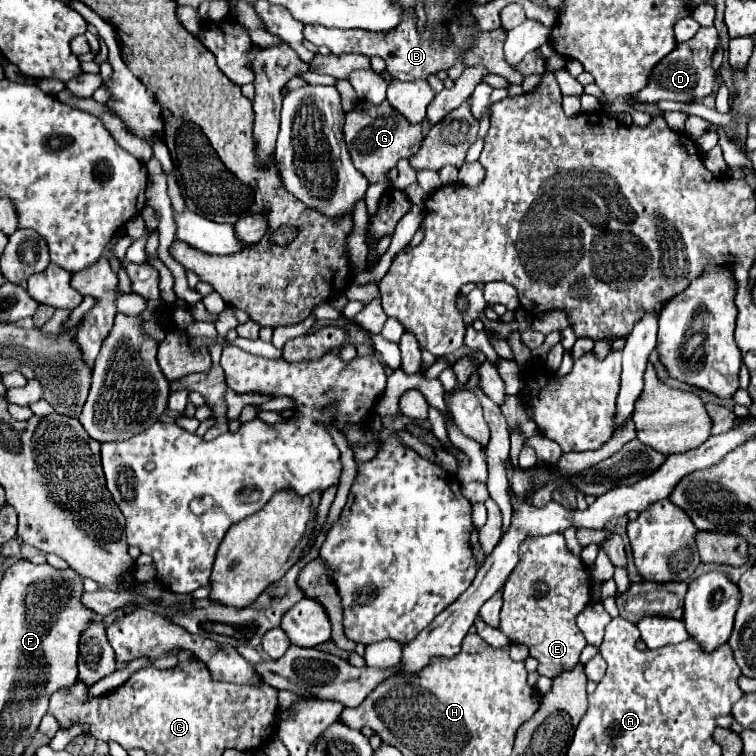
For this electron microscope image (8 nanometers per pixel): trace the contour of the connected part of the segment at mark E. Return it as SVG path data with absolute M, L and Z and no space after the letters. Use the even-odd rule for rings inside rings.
M564 535L528 539L520 545L520 561L504 585L504 605L500 611L500 631L512 643L524 643L538 661L538 673L550 679L578 663L586 639L576 627L576 615L592 601L590 569L580 557L568 551Z

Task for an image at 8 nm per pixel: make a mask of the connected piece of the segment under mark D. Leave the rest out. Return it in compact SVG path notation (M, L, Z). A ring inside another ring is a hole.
M700 27L700 31L686 43L678 43L676 49L666 55L652 71L648 85L636 95L636 101L640 103L656 103L662 99L670 99L670 101L694 101L694 99L702 99L714 93L714 89L718 87L716 83L716 71L712 67L712 55L718 47L718 35L714 27Z

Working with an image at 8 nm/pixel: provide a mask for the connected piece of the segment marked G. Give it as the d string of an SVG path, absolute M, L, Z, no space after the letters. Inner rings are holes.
M360 101L354 111L346 113L346 125L344 125L344 139L350 149L354 167L364 173L364 177L370 183L388 181L386 171L396 167L398 159L412 157L420 145L422 145L422 123L414 125L408 123L388 101L382 101L380 105Z

